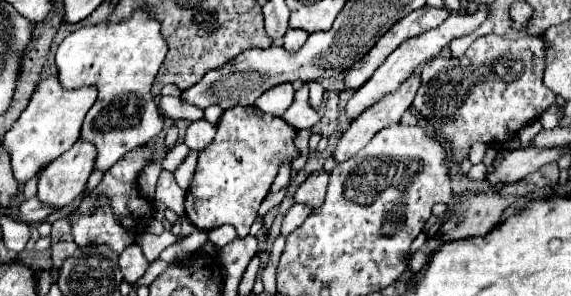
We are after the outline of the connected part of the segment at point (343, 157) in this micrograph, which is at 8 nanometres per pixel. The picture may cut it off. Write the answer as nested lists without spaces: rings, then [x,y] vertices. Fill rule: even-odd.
[[[415,71],[407,77],[407,81],[403,81],[403,85],[399,85],[399,89],[387,93],[387,97],[381,97],[375,105],[371,105],[371,109],[361,113],[343,133],[333,155],[335,161],[341,163],[351,159],[359,149],[363,149],[371,141],[371,137],[379,129],[391,123],[399,123],[405,109],[411,107],[419,85],[421,85],[421,77]]]

